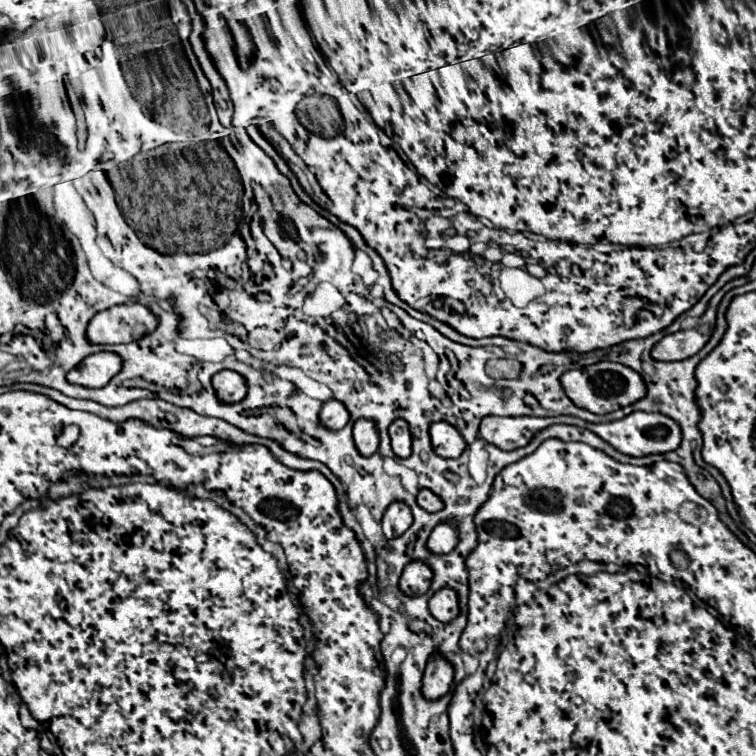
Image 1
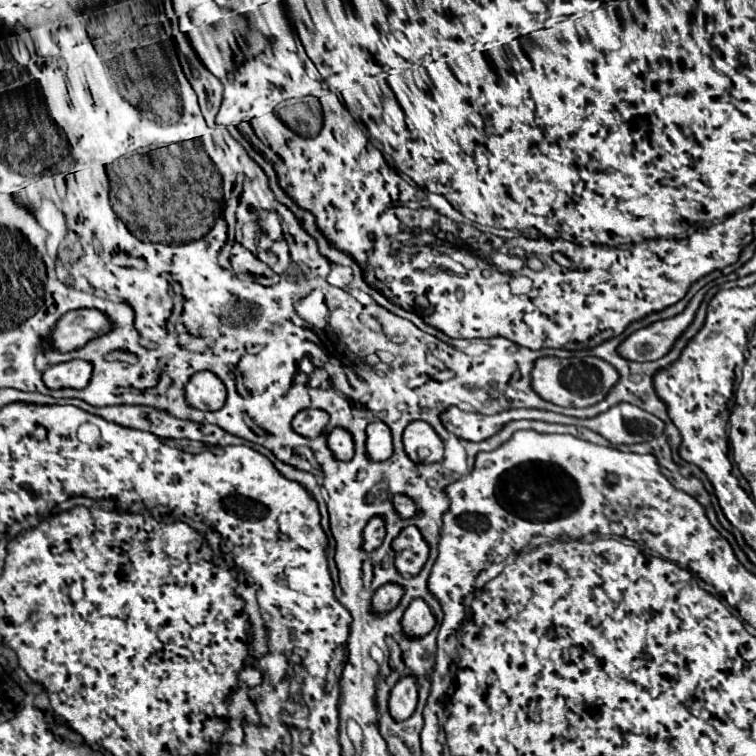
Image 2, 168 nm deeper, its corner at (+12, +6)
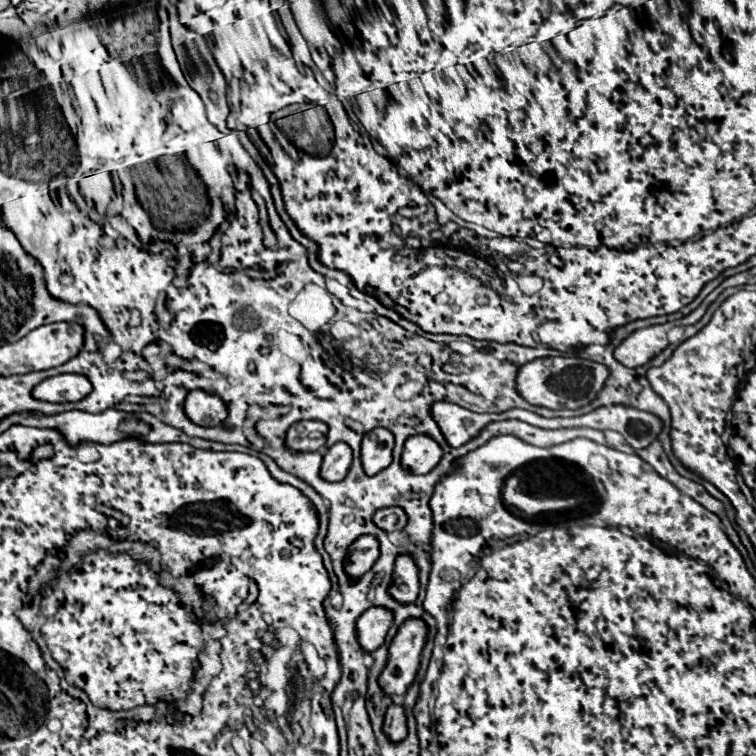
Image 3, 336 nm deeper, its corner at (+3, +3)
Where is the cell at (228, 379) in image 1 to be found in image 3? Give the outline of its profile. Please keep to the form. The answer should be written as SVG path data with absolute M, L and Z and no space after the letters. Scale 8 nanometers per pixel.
M193 390L185 400L185 414L199 426L217 426L227 418L227 408L221 398L203 390Z

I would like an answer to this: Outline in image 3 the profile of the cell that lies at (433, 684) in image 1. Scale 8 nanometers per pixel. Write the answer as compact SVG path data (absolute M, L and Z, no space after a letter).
M391 704L385 722L383 722L383 732L389 742L401 742L407 736L407 720L405 720L405 710L401 704Z

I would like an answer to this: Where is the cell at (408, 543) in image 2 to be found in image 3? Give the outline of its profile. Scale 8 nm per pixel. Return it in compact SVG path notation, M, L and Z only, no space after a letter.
M399 556L395 562L393 582L389 584L389 596L401 604L411 604L419 594L419 576L417 566L411 556Z

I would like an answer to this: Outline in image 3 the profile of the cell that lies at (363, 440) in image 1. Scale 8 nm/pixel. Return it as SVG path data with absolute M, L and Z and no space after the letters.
M337 442L323 456L321 478L329 482L339 482L347 476L349 466L351 466L351 448L345 442Z

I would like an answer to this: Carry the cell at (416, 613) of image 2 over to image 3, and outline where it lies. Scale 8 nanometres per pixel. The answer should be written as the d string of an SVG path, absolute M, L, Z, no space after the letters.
M411 618L399 628L389 646L389 660L379 674L379 684L387 696L403 696L415 680L425 638L427 624L423 620Z

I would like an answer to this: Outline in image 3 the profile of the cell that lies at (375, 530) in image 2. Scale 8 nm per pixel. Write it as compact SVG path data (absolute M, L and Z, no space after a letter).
M359 536L345 556L345 572L353 584L375 564L379 558L379 542L373 536Z

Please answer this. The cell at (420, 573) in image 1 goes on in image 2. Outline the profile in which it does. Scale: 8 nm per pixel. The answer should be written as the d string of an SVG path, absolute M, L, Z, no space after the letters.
M398 583L382 585L380 589L376 589L376 593L372 597L372 607L378 613L386 613L386 611L394 609L400 603L402 595L404 595L404 587L402 585L398 585Z

